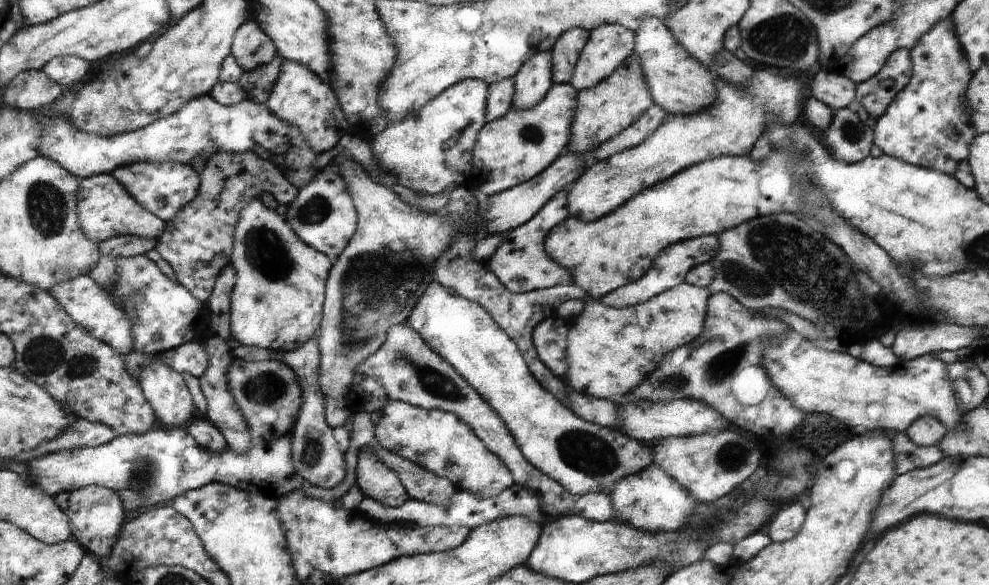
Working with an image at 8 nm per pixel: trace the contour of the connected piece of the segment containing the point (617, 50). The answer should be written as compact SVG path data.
M617 23L601 25L598 29L590 31L589 42L578 58L572 81L569 83L577 91L590 89L605 81L614 73L614 70L633 55L634 33L628 27Z

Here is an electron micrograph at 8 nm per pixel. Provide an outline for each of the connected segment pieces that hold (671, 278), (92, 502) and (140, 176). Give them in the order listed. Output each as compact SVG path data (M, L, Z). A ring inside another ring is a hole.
M718 235L696 237L689 241L682 241L668 246L658 254L657 259L654 260L654 265L648 270L647 274L642 276L641 280L620 287L614 290L613 293L606 294L606 297L600 299L599 302L604 303L606 307L615 308L632 307L648 302L653 297L657 297L658 294L665 293L673 289L674 286L683 283L694 266L702 265L708 261L712 262L720 248L721 240Z
M89 485L58 494L58 507L69 516L69 522L72 524L72 538L96 558L110 556L117 542L118 532L124 522L124 508L120 497L116 491L99 485Z
M144 160L122 166L111 174L146 211L157 215L167 224L172 222L177 214L189 205L200 192L201 176L188 164L146 162Z

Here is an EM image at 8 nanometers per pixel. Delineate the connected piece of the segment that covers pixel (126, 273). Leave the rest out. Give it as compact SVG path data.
M147 255L129 258L112 258L112 256L100 256L96 268L88 272L88 276L106 290L110 292L110 296L124 308L126 314L130 316L130 320L133 322L133 337L134 345L133 352L140 352L140 354L154 354L178 349L178 346L182 346L184 342L188 343L188 340L192 340L192 334L190 334L190 328L192 328L192 322L196 318L200 318L201 309L203 305L198 302L197 298L194 298L193 294L190 294L186 287L182 286L177 280L170 280L168 276L165 276L160 271L160 268L156 266L155 262L150 260Z

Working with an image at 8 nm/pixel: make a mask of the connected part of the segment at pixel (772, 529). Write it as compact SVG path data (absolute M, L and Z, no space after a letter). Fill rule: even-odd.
M805 500L784 505L768 522L767 536L776 543L791 541L800 532L806 512Z

